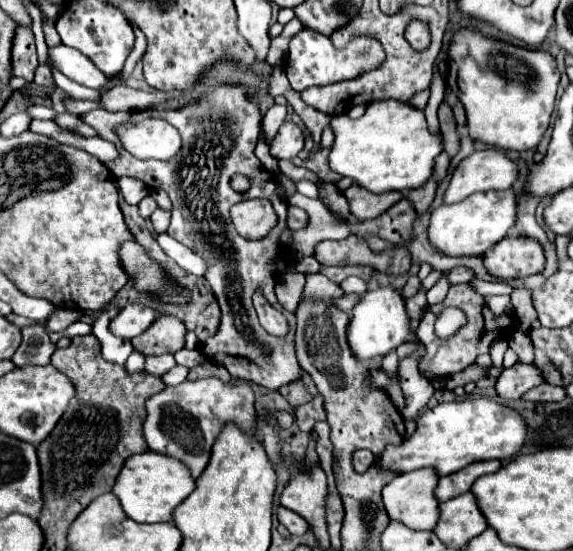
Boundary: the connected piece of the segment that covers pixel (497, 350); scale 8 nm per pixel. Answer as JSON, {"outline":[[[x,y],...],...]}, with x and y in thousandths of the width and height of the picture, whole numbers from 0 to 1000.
{"outline":[[[871,613],[859,623],[853,642],[857,646],[859,659],[864,666],[876,666],[878,646],[887,632],[888,621],[883,613]]]}

